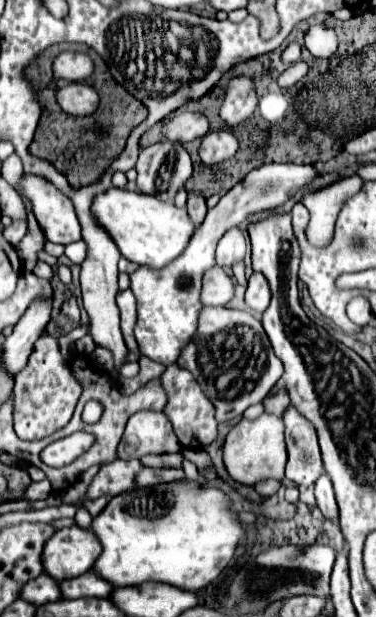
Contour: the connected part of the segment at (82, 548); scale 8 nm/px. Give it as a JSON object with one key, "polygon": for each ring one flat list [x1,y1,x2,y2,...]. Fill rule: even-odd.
{"polygon":[[61,528,45,542,43,572,59,582,61,578,75,578,93,568,99,550,101,546,89,528]]}

